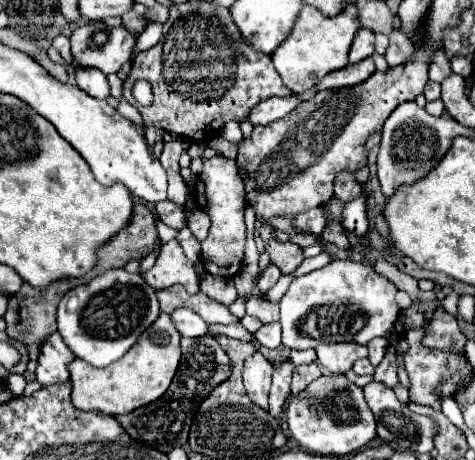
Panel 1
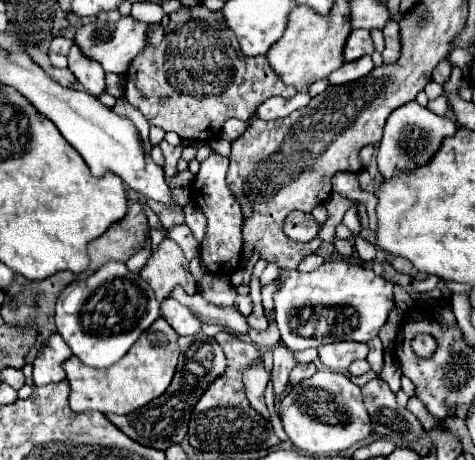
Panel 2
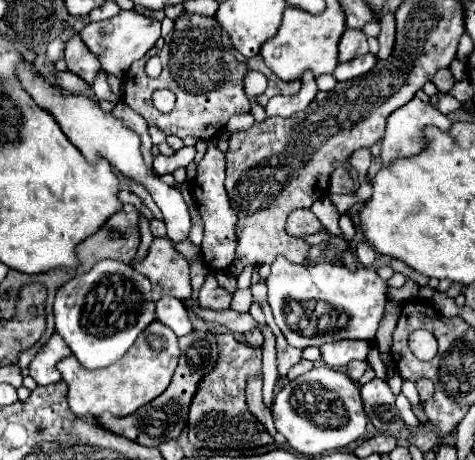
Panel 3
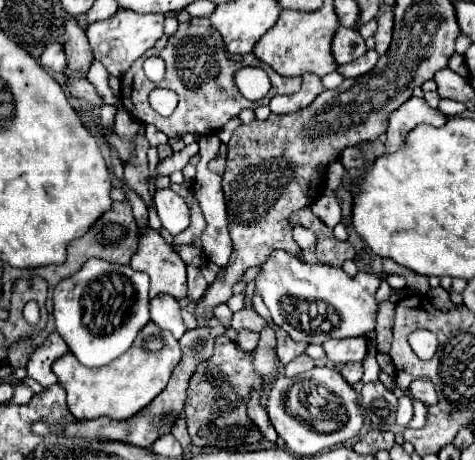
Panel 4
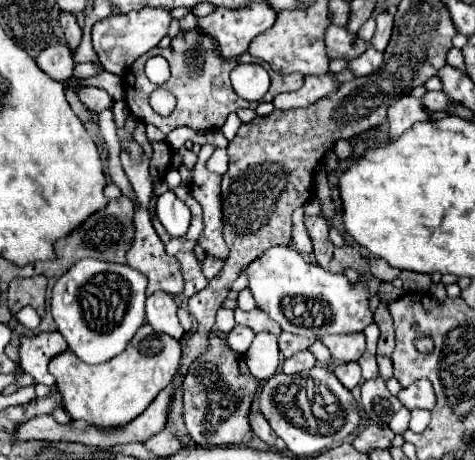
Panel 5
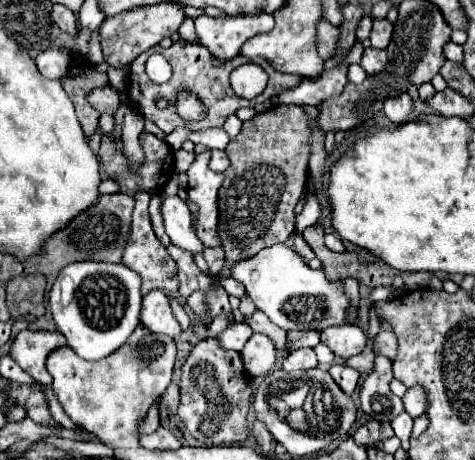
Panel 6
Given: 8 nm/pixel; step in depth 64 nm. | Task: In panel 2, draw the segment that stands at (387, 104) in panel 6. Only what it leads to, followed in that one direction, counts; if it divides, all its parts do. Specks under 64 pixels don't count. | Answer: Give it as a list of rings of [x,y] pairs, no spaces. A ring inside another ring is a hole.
[[[416,100],[394,110],[386,120],[384,136],[382,136],[382,142],[378,148],[380,174],[384,178],[388,178],[400,170],[426,164],[432,158],[432,154],[436,152],[436,148],[440,148],[442,138],[452,136],[452,132],[456,132],[456,128],[458,126],[452,120],[448,120],[446,116],[438,116],[438,114],[430,112],[426,106],[420,106]]]

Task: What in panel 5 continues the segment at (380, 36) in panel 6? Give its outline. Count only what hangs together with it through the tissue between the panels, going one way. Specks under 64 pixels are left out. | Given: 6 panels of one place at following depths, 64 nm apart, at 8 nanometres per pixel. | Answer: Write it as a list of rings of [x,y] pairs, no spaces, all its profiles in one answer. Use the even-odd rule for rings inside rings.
[[[382,12],[376,16],[376,32],[372,36],[372,46],[378,50],[378,52],[384,52],[384,48],[388,46],[388,40],[390,40],[390,34],[392,34],[392,16],[388,12]]]

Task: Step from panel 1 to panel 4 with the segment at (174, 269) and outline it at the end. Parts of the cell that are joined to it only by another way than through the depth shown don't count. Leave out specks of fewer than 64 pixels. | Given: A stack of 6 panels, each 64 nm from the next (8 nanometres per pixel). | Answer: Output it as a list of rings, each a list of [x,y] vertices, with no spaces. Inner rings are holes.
[[[150,226],[140,234],[130,266],[150,276],[150,296],[186,296],[186,264]]]

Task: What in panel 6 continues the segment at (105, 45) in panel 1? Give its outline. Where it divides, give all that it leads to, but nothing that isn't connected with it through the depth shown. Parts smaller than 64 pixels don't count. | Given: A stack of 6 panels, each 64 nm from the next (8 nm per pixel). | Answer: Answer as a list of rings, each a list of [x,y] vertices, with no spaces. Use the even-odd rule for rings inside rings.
[[[176,2],[140,6],[140,8],[132,8],[128,12],[120,12],[112,18],[106,18],[100,26],[100,42],[102,42],[102,50],[104,50],[104,60],[110,66],[128,64],[144,50],[156,46],[162,38],[170,38],[172,34],[176,34],[184,20],[186,20],[184,6],[176,4]]]

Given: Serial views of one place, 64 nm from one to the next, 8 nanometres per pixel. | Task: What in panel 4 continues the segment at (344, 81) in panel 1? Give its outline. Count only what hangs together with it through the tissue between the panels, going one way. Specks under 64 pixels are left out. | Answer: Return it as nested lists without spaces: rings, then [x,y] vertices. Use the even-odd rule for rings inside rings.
[[[368,50],[368,52],[366,52],[364,56],[360,56],[358,60],[350,62],[350,64],[340,66],[340,68],[338,68],[338,72],[340,72],[340,74],[344,74],[344,78],[358,78],[358,76],[362,76],[362,74],[370,72],[370,70],[376,66],[378,58],[380,58],[380,54],[376,54],[374,50]]]

